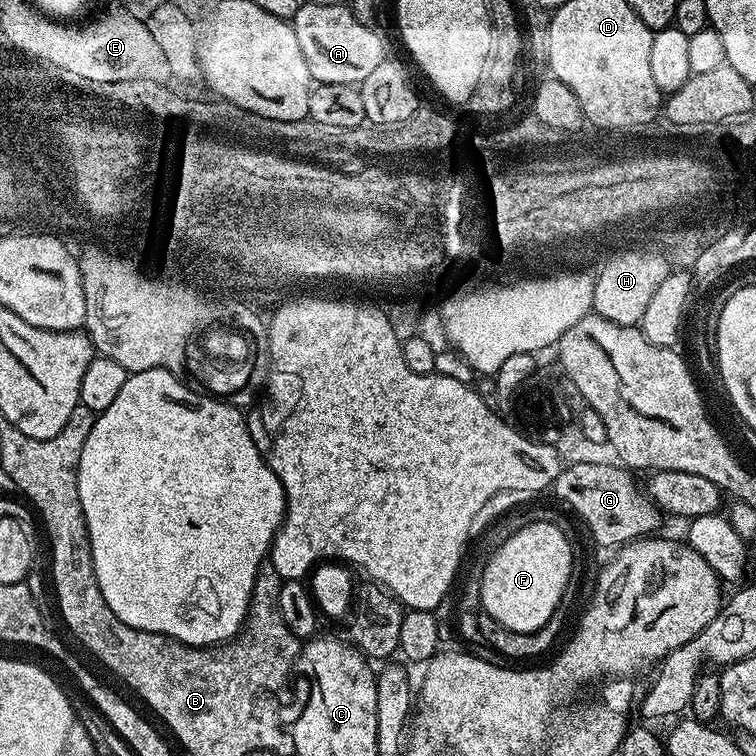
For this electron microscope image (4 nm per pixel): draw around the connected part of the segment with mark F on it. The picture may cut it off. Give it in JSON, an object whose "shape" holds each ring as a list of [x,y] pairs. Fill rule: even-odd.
{"shape":[[[536,521],[524,526],[522,530],[503,542],[501,548],[490,558],[482,574],[480,607],[490,618],[515,632],[533,632],[542,626],[561,607],[560,599],[564,596],[572,580],[572,555],[568,536],[550,522]]]}

